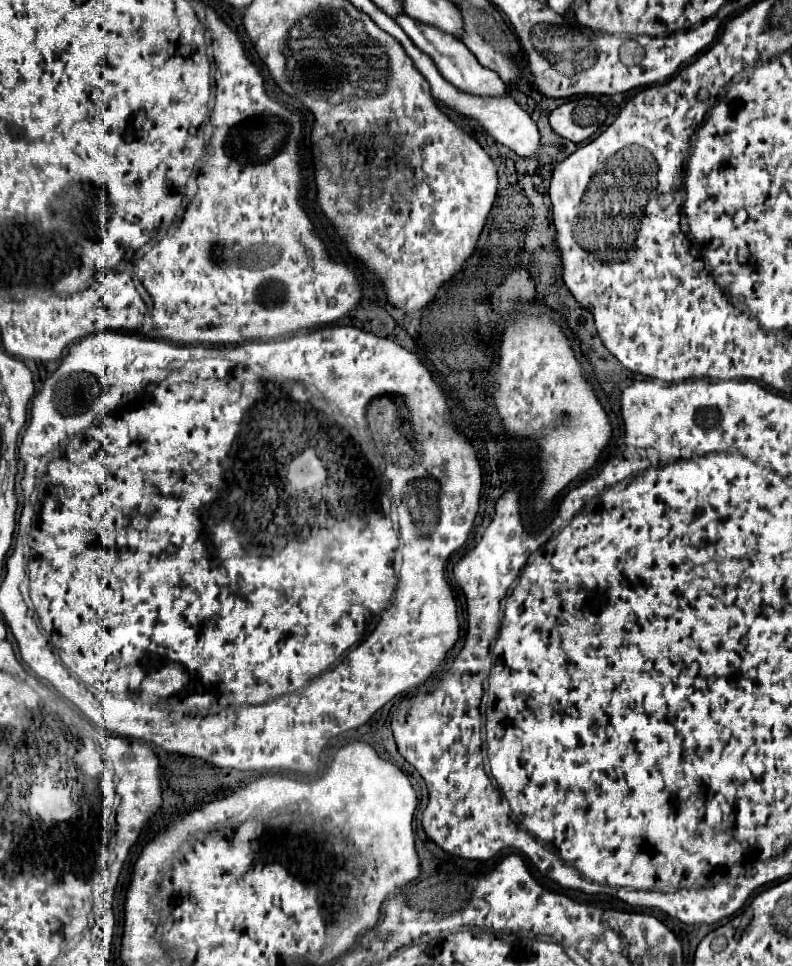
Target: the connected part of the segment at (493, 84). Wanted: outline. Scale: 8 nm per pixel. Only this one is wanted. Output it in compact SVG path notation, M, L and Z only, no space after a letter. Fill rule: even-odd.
M400 14L396 16L396 22L402 26L402 30L410 36L410 40L424 52L428 54L436 68L440 70L440 74L450 82L454 84L456 88L464 90L464 92L470 92L470 94L480 94L480 96L502 96L506 92L506 84L500 76L496 76L492 70L480 66L480 62L476 60L476 56L458 40L454 38L452 34L444 34L442 30L438 30L436 26L428 26L428 24L418 24L416 20L412 20L410 16L406 14Z

